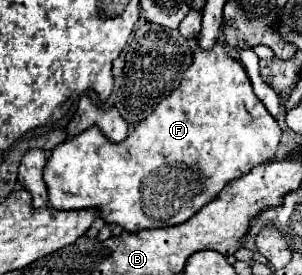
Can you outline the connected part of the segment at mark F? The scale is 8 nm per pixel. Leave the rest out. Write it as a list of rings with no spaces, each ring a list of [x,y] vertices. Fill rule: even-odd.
[[[214,45],[210,51],[196,47],[194,61],[184,75],[180,89],[166,97],[148,119],[140,121],[124,143],[112,145],[112,141],[100,137],[98,129],[88,129],[60,143],[50,153],[44,167],[48,207],[62,211],[96,209],[108,225],[118,225],[128,233],[180,225],[218,197],[228,183],[246,175],[256,165],[272,161],[280,135],[278,123],[254,95],[246,69],[228,57],[222,45]]]

